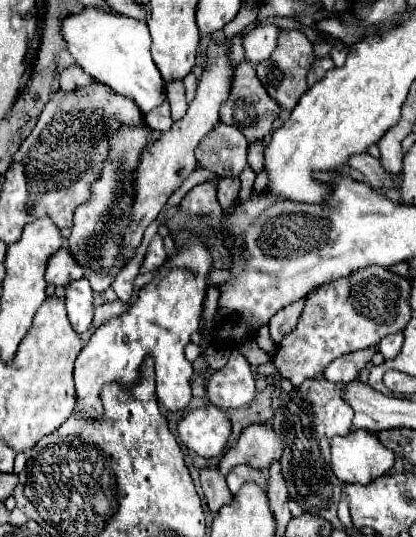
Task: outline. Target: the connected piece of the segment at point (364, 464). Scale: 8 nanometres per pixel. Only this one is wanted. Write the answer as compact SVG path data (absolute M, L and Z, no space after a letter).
M352 430L346 436L334 436L330 442L330 452L332 452L332 472L338 476L340 482L350 482L350 484L370 484L372 480L384 476L392 464L394 464L394 452L384 448L376 434L368 430Z

